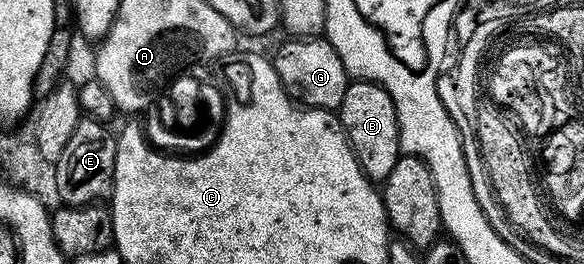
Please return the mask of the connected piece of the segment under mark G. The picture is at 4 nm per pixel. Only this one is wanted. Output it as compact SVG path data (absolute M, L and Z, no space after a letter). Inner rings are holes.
M289 39L286 42L278 47L277 57L272 58L285 92L294 101L311 109L340 110L351 78L333 44L328 39Z

